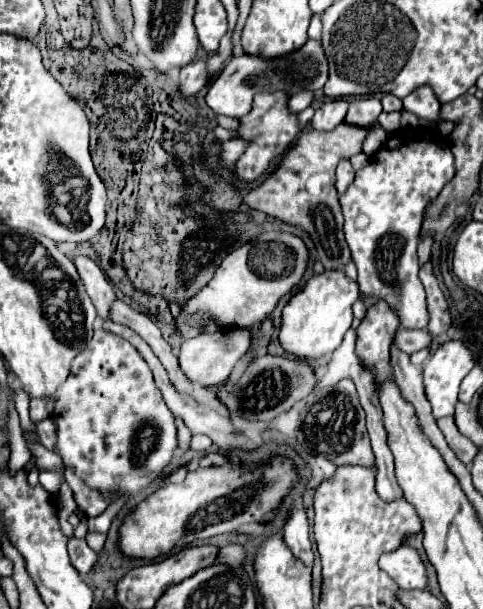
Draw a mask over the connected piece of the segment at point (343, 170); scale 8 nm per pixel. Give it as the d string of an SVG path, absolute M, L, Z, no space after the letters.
M343 158L337 166L337 192L339 194L343 194L347 190L347 186L353 180L353 174L355 174L355 170L351 168L351 162L347 158Z

